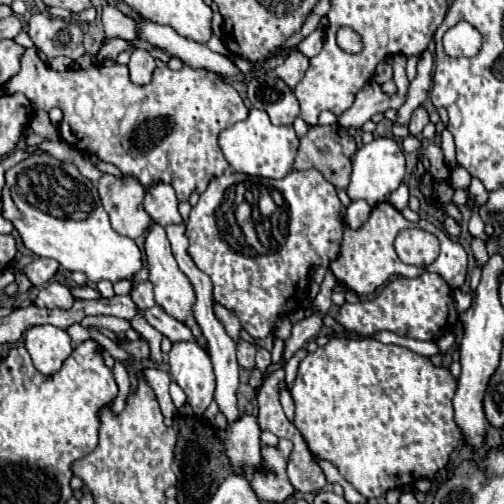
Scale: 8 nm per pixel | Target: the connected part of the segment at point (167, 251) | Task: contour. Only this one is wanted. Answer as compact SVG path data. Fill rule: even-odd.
M151 222L147 234L145 234L145 260L147 260L147 272L149 272L149 282L153 284L153 292L155 292L155 302L167 312L171 314L173 318L177 320L183 320L191 326L197 342L205 348L205 338L201 336L201 328L199 324L195 322L193 314L191 314L191 306L195 302L195 294L191 290L191 284L187 282L187 276L181 274L181 270L175 266L175 258L171 254L171 248L169 248L169 242L167 242L167 234L165 234L165 228L159 224L159 222Z

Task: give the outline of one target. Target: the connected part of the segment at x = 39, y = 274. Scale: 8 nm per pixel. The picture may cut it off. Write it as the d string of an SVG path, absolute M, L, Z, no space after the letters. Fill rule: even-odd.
M37 258L37 260L33 260L31 264L25 266L21 271L16 267L16 264L10 264L8 270L14 275L17 273L24 274L29 278L29 282L33 286L45 286L53 278L53 274L57 272L57 268L59 268L59 264L55 260Z

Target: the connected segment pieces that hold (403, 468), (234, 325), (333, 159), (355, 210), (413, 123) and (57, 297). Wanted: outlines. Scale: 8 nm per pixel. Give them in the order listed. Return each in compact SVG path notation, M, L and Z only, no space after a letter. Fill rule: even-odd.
M337 338L307 354L299 364L297 378L291 386L295 400L295 428L301 432L317 460L331 462L363 496L379 498L395 488L411 488L415 480L433 478L447 468L453 450L461 442L451 406L455 390L457 380L445 366L435 366L427 356L415 354L409 348L381 344L375 338Z
M215 302L215 316L219 318L219 322L225 326L225 330L227 330L227 334L235 340L235 342L239 342L241 340L241 322L239 322L239 318L233 314L233 312L229 312L227 308L223 308L223 306L219 306L217 302Z
M333 124L333 126L313 126L303 138L301 138L301 146L293 164L293 170L307 170L307 168L317 168L325 174L325 178L337 188L345 188L351 180L351 172L353 172L353 164L351 158L357 152L357 144L353 140L353 136L347 132L347 128Z
M351 200L351 204L345 210L345 222L347 222L347 226L353 228L353 230L359 228L367 220L369 212L371 212L371 206L365 200Z
M419 106L419 108L411 114L411 120L409 120L409 132L411 132L413 136L419 136L421 130L423 130L427 124L429 124L429 114L427 114L427 110L425 110L423 106Z
M49 282L47 286L39 290L34 304L40 308L69 310L73 306L73 296L65 284Z

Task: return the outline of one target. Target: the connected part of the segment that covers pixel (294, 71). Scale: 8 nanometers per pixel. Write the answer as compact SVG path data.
M291 50L289 56L283 60L283 64L275 68L275 74L279 74L279 78L283 78L287 86L293 88L299 82L299 78L303 78L307 66L309 66L309 58L299 50Z

